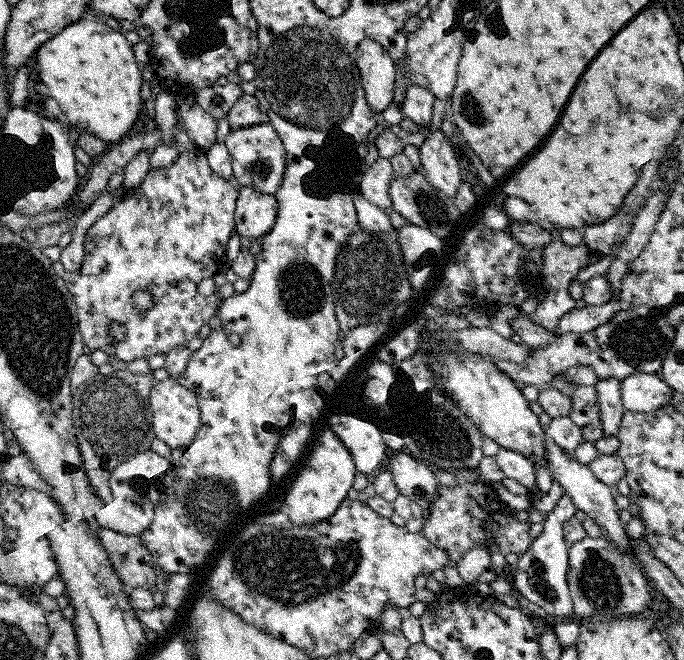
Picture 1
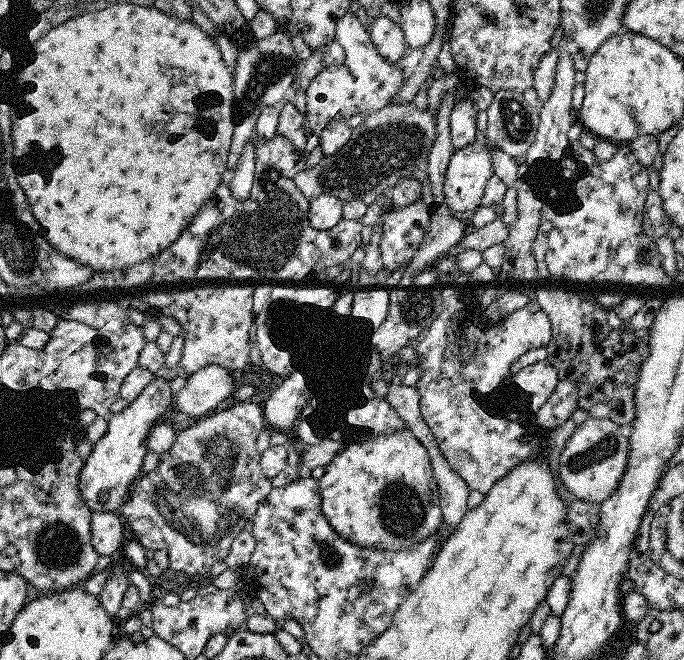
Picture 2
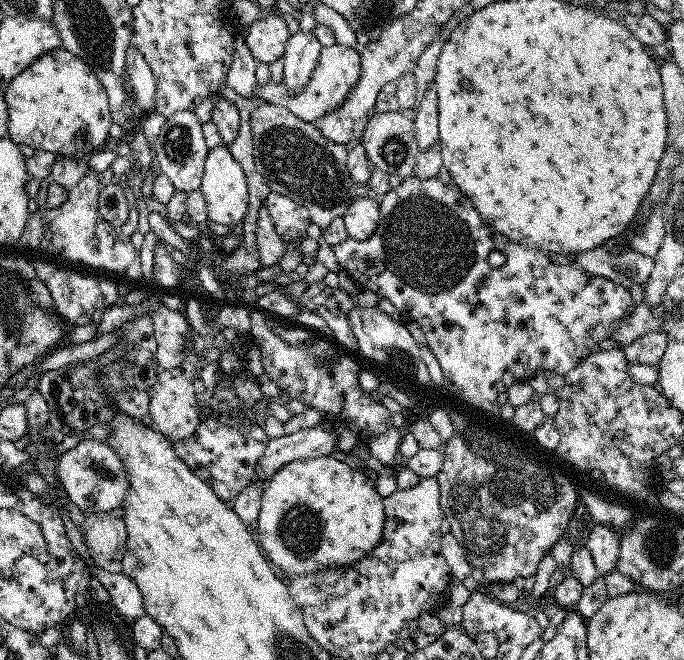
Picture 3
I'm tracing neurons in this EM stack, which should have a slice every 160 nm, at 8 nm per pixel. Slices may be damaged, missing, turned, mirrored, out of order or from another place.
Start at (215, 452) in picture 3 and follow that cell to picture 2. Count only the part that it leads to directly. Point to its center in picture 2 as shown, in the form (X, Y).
(464, 359)

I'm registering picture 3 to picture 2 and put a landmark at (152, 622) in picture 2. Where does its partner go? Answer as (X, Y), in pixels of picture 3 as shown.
(546, 629)

